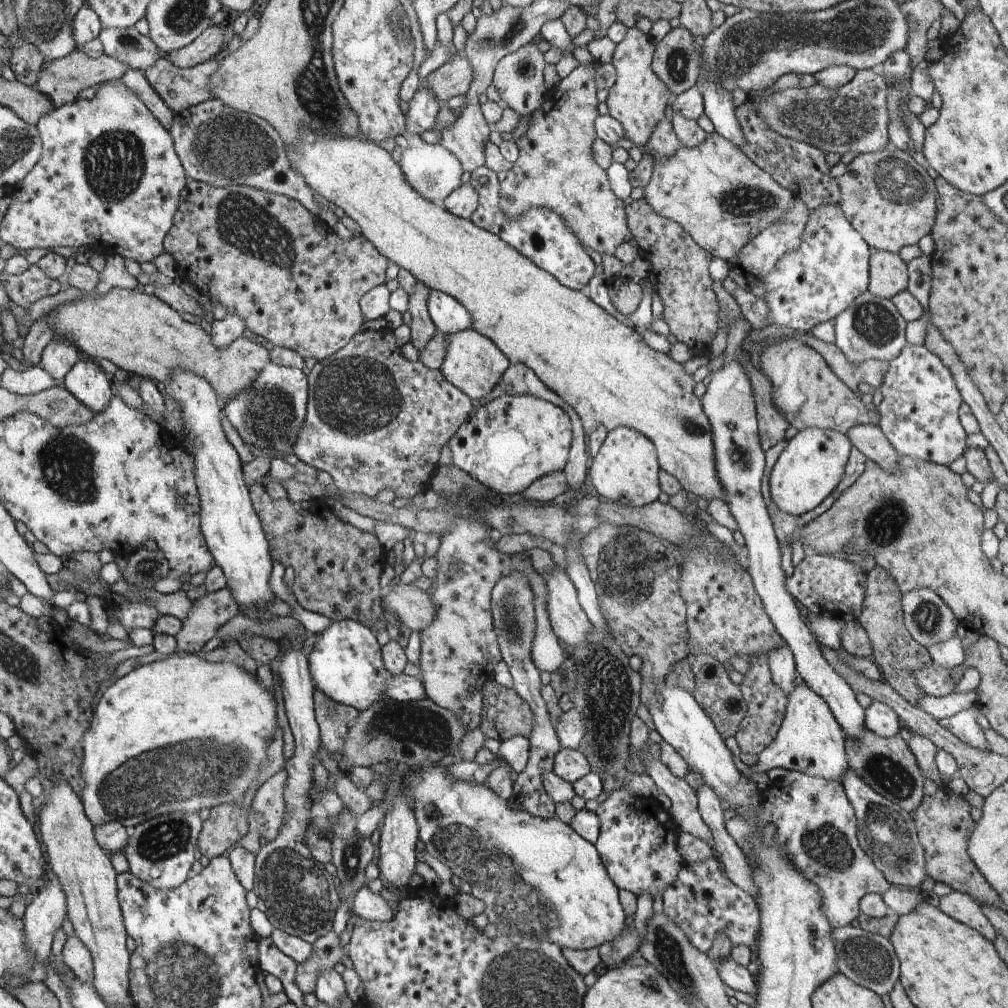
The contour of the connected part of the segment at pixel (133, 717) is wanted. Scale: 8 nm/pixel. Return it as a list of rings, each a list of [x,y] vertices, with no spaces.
[[[188,653],[185,656],[170,656],[169,658],[160,659],[150,664],[139,665],[130,673],[122,678],[114,679],[113,684],[102,694],[100,701],[95,709],[95,715],[92,717],[90,730],[82,738],[82,780],[84,788],[80,794],[83,801],[84,810],[94,826],[106,824],[106,822],[120,822],[125,827],[138,826],[141,822],[168,814],[169,812],[198,812],[205,808],[213,809],[215,806],[222,806],[224,803],[247,803],[252,793],[253,785],[260,778],[260,770],[264,770],[264,750],[266,742],[274,740],[276,726],[276,706],[272,698],[272,690],[264,686],[257,678],[256,674],[250,674],[247,669],[240,668],[234,662],[209,662],[204,658],[198,657],[194,653]]]

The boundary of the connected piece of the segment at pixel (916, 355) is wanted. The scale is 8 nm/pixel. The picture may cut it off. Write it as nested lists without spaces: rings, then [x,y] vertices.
[[[925,344],[906,345],[906,348],[900,352],[900,356],[889,362],[888,372],[879,388],[883,398],[877,407],[880,413],[879,427],[899,456],[909,456],[924,462],[948,466],[964,454],[967,449],[967,433],[959,419],[959,408],[963,402],[962,395],[950,369],[938,356],[930,352]]]

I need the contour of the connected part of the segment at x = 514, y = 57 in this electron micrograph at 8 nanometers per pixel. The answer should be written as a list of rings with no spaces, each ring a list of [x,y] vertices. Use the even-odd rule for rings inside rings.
[[[534,42],[522,46],[516,52],[506,55],[500,62],[497,62],[492,84],[498,90],[502,104],[512,108],[520,116],[530,116],[542,108],[540,104],[546,92],[542,70],[544,70],[542,50]]]

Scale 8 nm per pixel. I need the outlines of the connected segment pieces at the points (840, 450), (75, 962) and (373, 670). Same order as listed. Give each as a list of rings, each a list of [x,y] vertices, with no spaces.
[[[834,429],[799,430],[780,454],[769,476],[770,495],[776,509],[801,516],[815,509],[840,484],[852,448],[850,438]]]
[[[74,933],[66,939],[62,950],[63,961],[80,982],[93,982],[95,964],[90,948]]]
[[[352,619],[332,621],[328,628],[318,633],[316,644],[309,654],[312,678],[316,678],[316,686],[320,687],[320,691],[337,703],[359,711],[368,710],[385,698],[388,681],[392,678],[391,672],[384,668],[381,646],[373,632],[371,628]]]

